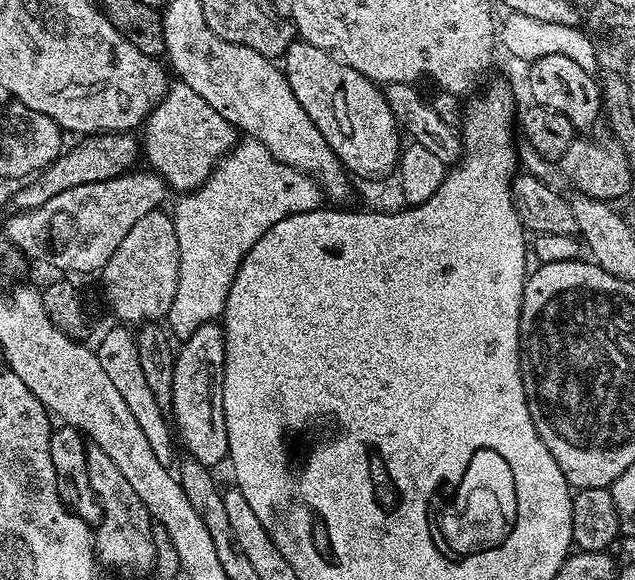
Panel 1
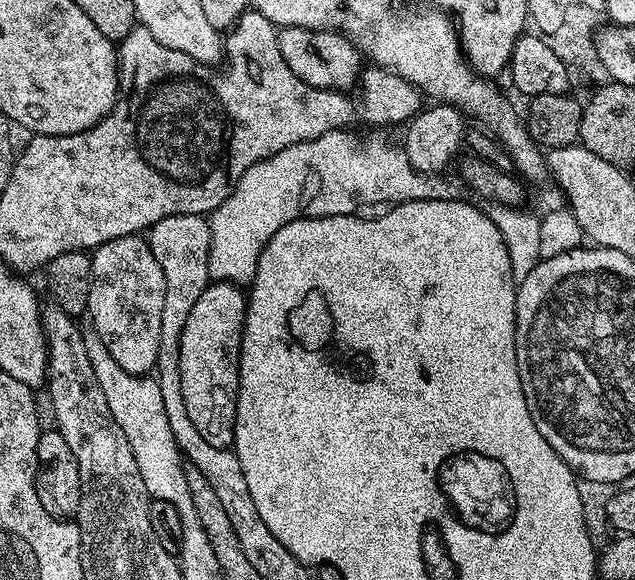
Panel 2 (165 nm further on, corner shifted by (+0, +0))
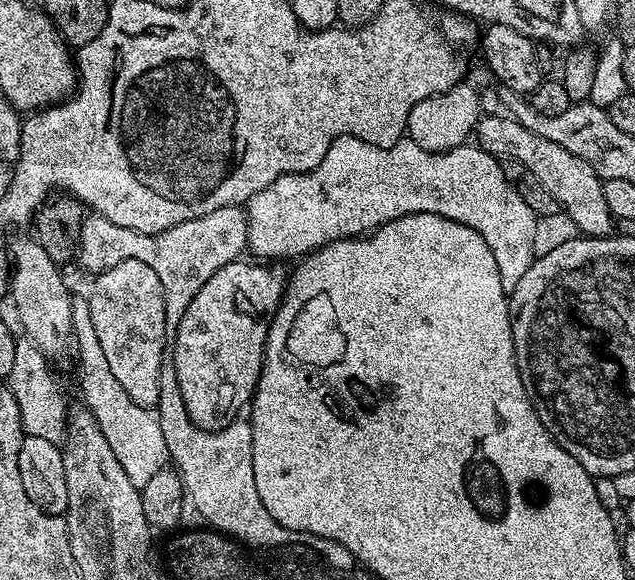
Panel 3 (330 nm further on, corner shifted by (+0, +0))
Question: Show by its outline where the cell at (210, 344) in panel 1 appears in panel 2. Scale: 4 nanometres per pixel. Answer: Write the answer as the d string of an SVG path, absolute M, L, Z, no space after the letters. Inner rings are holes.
M212 282L190 309L180 335L180 385L190 422L210 446L227 448L236 429L236 391L240 389L240 347L244 315L248 309L245 289L239 284Z

